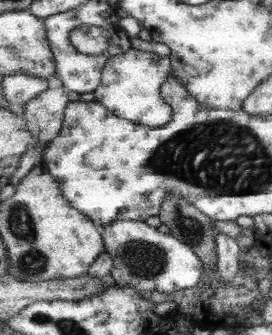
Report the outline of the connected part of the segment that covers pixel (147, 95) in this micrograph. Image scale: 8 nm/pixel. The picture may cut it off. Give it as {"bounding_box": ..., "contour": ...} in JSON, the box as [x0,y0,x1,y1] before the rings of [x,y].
{"bounding_box":[94,48,173,127],"contour":[[[131,48],[125,53],[108,58],[107,62],[103,68],[101,85],[94,92],[99,103],[105,104],[105,107],[125,119],[149,127],[161,127],[172,121],[172,107],[162,94],[163,83],[173,73],[170,56],[161,57],[151,51]]]}

